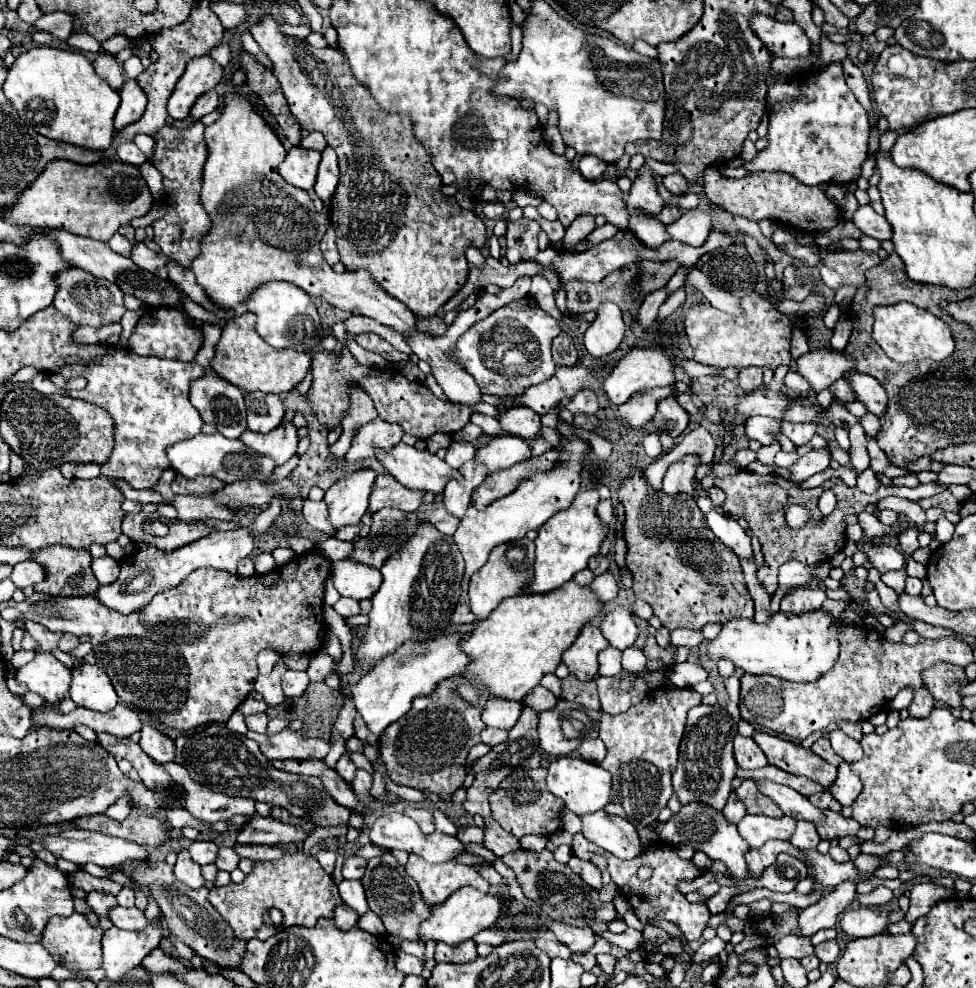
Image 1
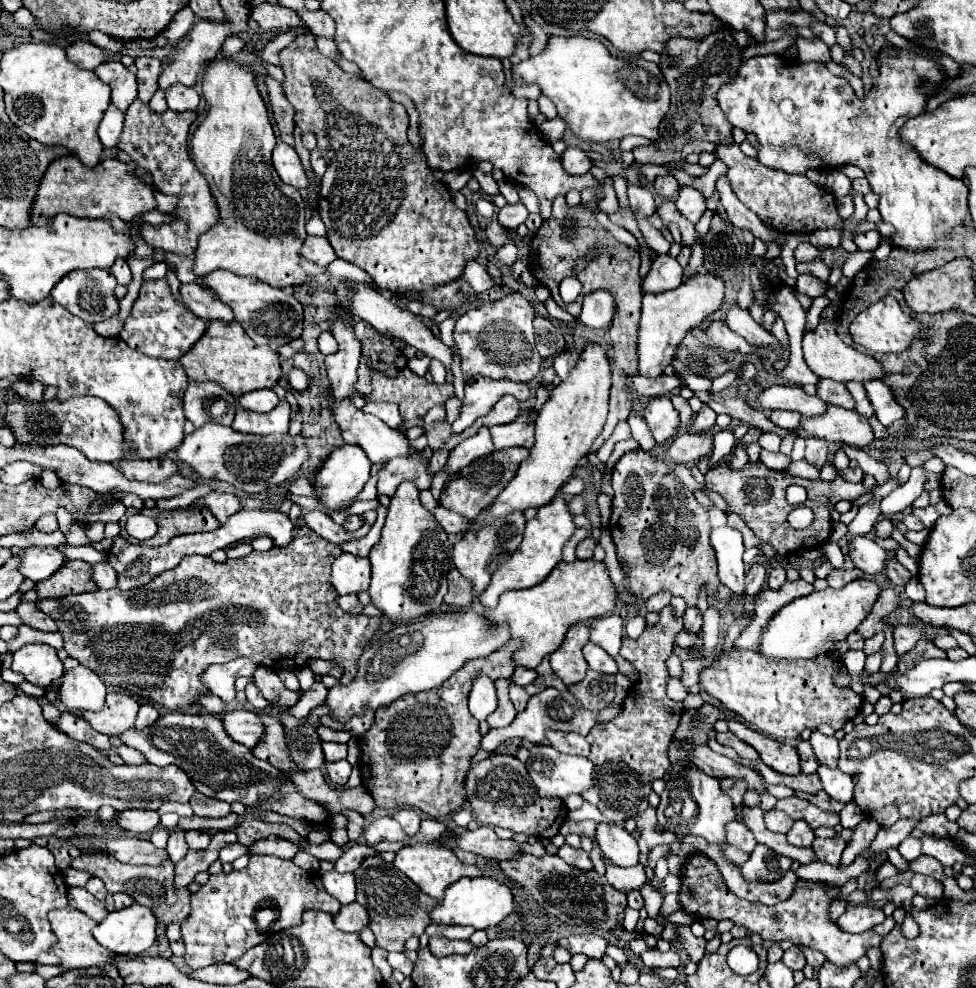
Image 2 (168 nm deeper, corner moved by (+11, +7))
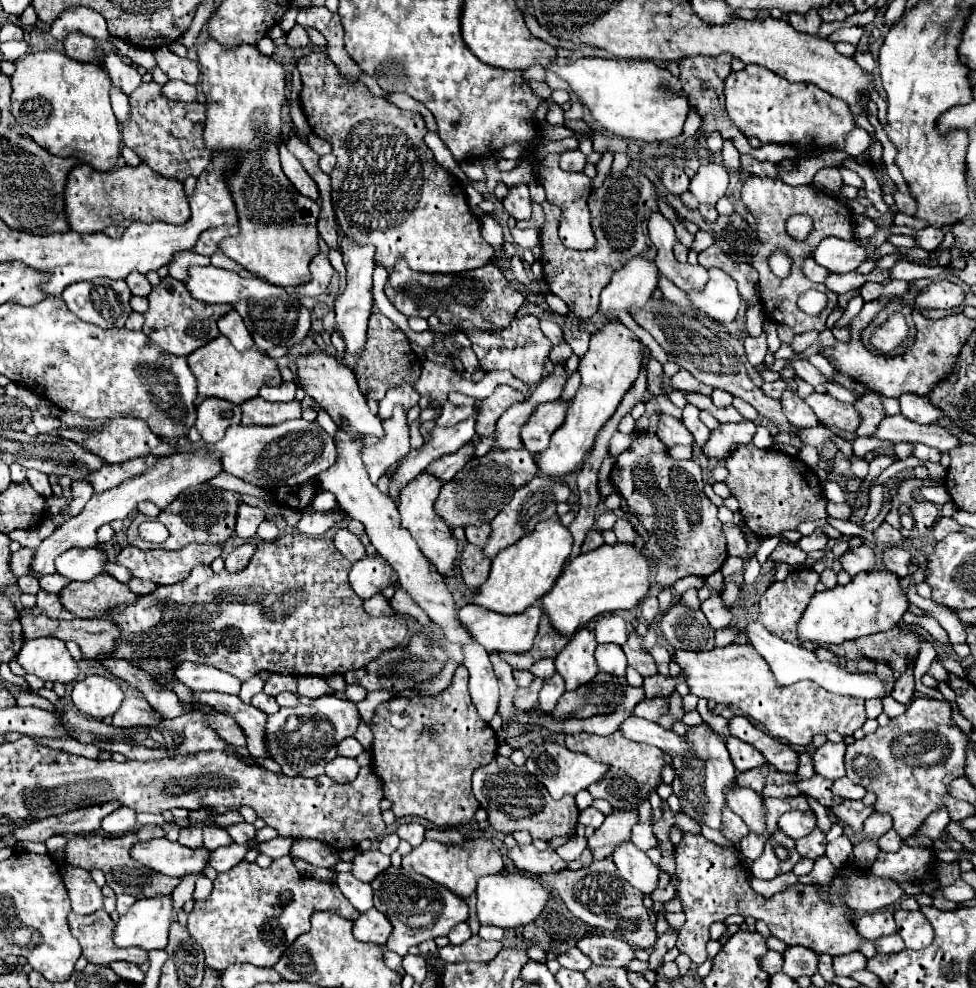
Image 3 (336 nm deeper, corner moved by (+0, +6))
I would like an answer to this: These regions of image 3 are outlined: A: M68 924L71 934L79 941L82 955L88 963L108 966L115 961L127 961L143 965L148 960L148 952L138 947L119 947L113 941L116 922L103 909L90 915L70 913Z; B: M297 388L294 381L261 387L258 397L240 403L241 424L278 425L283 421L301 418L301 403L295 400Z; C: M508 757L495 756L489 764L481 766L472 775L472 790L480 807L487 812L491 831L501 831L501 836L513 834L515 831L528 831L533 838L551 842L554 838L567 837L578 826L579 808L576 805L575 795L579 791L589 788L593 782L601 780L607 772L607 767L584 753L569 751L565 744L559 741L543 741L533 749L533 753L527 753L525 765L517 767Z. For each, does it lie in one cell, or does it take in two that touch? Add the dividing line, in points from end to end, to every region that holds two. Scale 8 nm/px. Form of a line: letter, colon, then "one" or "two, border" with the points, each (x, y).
A: one
B: two, border (259, 396), (267, 401), (294, 400)
C: two, border (524, 765), (553, 798), (558, 799), (564, 794), (574, 796)

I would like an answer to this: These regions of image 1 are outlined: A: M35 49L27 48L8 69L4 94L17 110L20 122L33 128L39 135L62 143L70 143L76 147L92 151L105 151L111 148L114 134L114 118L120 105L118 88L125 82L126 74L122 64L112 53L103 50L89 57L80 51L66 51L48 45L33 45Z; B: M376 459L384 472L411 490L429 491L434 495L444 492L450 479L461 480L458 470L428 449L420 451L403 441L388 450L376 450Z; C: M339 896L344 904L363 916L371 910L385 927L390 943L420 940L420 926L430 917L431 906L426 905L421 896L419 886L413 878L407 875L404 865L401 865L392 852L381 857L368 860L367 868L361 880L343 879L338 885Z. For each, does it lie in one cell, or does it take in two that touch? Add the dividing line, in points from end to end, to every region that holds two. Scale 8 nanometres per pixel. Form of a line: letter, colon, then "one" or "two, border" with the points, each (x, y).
A: two, border (91, 57), (94, 72), (112, 88), (117, 90)
B: one
C: two, border (360, 880), (364, 888), (368, 909)

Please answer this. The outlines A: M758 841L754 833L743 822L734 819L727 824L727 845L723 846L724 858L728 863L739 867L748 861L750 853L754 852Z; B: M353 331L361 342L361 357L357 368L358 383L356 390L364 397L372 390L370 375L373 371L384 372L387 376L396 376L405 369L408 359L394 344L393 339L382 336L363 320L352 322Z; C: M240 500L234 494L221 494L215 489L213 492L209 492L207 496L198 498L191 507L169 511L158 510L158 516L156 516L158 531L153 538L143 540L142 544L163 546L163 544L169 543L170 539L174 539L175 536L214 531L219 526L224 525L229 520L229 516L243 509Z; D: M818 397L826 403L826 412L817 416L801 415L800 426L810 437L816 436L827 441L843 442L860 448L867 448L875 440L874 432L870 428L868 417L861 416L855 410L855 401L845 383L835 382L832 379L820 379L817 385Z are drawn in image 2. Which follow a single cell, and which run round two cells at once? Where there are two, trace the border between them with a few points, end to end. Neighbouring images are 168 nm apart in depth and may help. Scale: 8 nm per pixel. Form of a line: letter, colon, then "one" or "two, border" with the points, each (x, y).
A: two, border (727, 845), (741, 849), (749, 854)
B: one
C: two, border (192, 506), (205, 506), (220, 525)
D: two, border (826, 403), (835, 403), (848, 409), (854, 409)

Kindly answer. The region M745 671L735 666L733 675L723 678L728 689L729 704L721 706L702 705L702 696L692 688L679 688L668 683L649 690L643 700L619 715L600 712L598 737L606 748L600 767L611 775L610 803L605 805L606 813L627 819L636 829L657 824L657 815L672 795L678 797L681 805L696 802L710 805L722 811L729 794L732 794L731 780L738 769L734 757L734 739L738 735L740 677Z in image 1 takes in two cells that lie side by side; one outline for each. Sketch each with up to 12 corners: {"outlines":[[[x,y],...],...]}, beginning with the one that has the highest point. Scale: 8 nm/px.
{"outlines":[[[740,677],[729,704],[688,711],[672,789],[722,811],[738,769]],[[666,683],[600,712],[606,813],[657,824],[674,795],[688,711]]]}

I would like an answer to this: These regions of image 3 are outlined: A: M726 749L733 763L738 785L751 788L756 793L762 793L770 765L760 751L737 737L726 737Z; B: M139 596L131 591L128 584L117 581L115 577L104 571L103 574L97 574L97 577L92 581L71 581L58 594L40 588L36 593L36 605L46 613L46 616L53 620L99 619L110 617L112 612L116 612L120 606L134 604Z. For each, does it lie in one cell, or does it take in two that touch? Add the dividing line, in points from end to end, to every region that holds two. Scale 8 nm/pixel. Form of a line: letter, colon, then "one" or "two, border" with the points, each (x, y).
A: two, border (765, 764), (751, 768), (737, 773)
B: two, border (58, 594), (60, 602), (74, 617)

